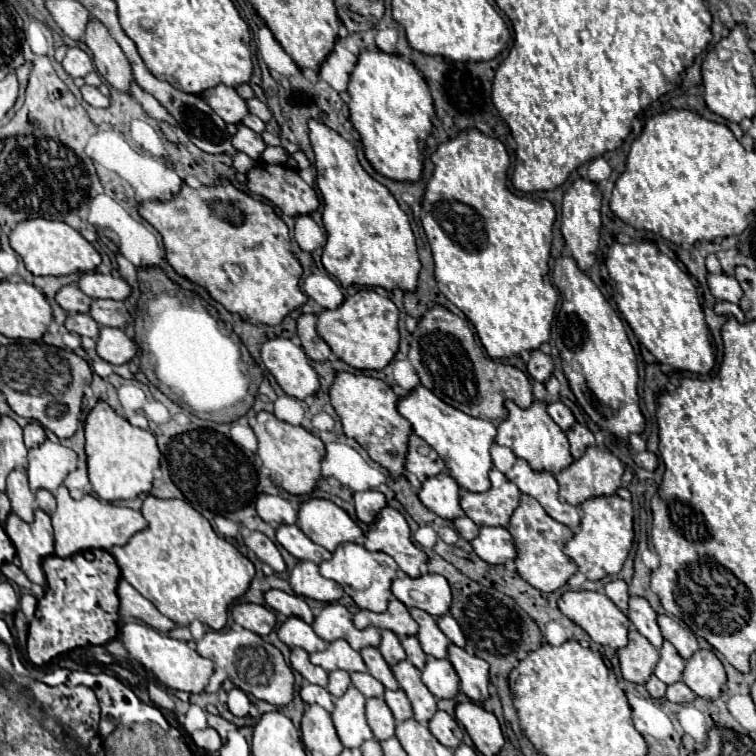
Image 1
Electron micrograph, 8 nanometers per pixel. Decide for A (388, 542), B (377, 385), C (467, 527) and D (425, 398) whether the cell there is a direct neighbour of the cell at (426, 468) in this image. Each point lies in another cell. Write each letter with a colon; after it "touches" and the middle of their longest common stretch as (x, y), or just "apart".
A: apart
B: touches (407, 452)
C: apart
D: touches (431, 447)

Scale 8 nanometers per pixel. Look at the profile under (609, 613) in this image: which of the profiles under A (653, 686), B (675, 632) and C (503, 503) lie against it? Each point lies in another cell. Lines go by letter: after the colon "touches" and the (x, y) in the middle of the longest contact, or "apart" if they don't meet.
A: apart
B: apart
C: apart

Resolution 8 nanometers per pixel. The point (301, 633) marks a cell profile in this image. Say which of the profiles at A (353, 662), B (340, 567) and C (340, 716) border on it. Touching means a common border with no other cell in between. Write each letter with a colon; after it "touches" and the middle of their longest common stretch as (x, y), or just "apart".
A: touches (319, 650)
B: apart
C: apart

